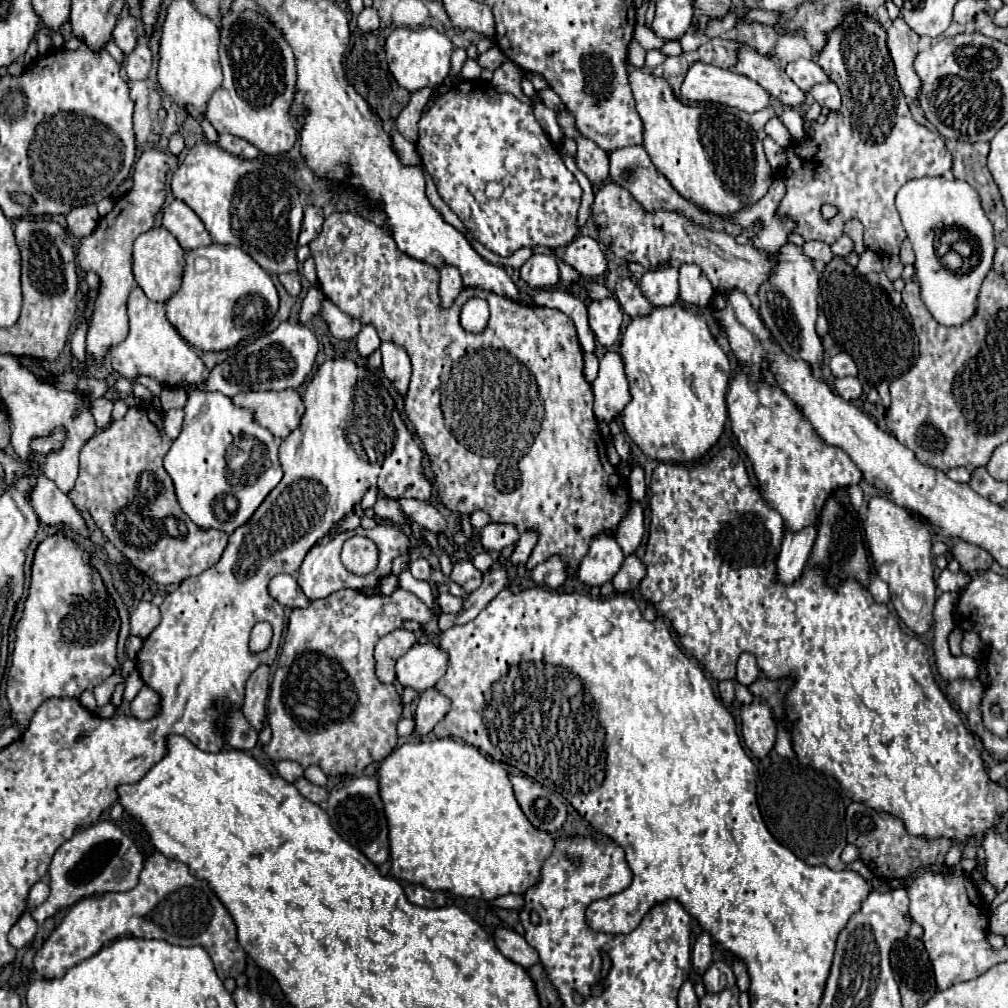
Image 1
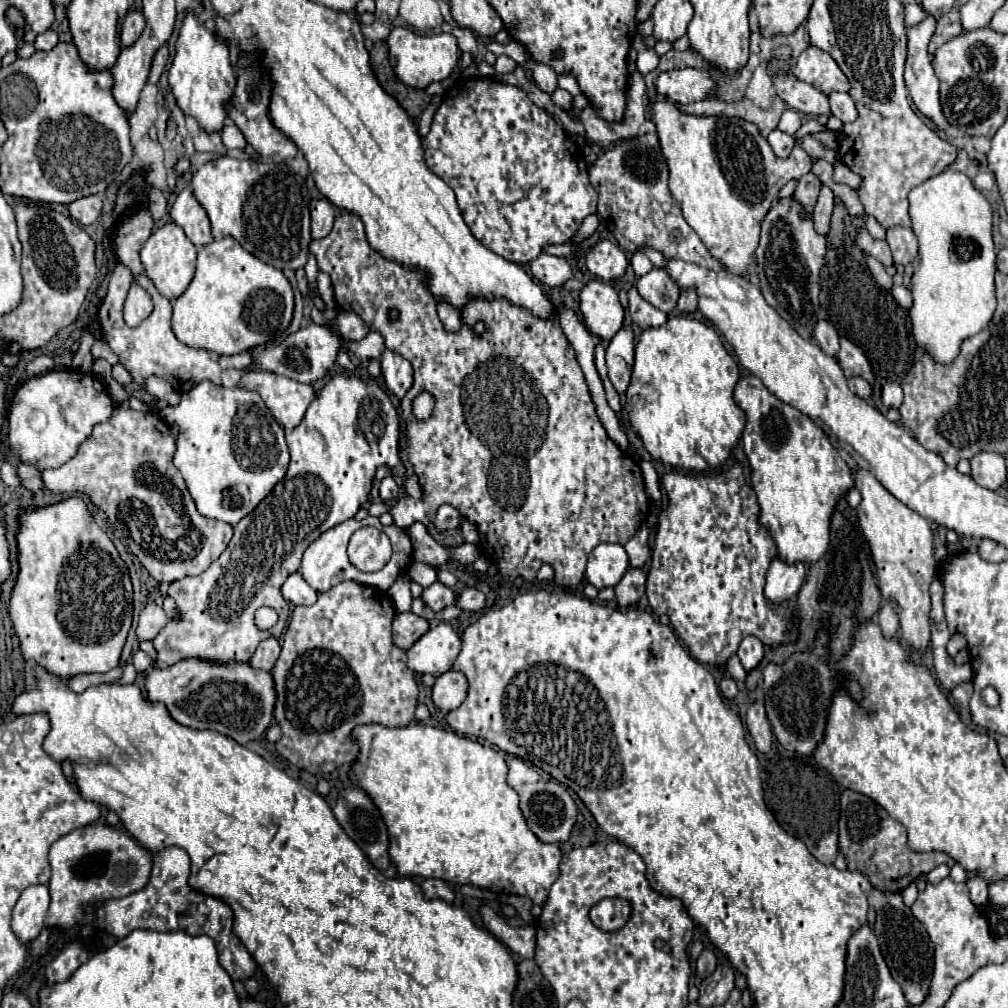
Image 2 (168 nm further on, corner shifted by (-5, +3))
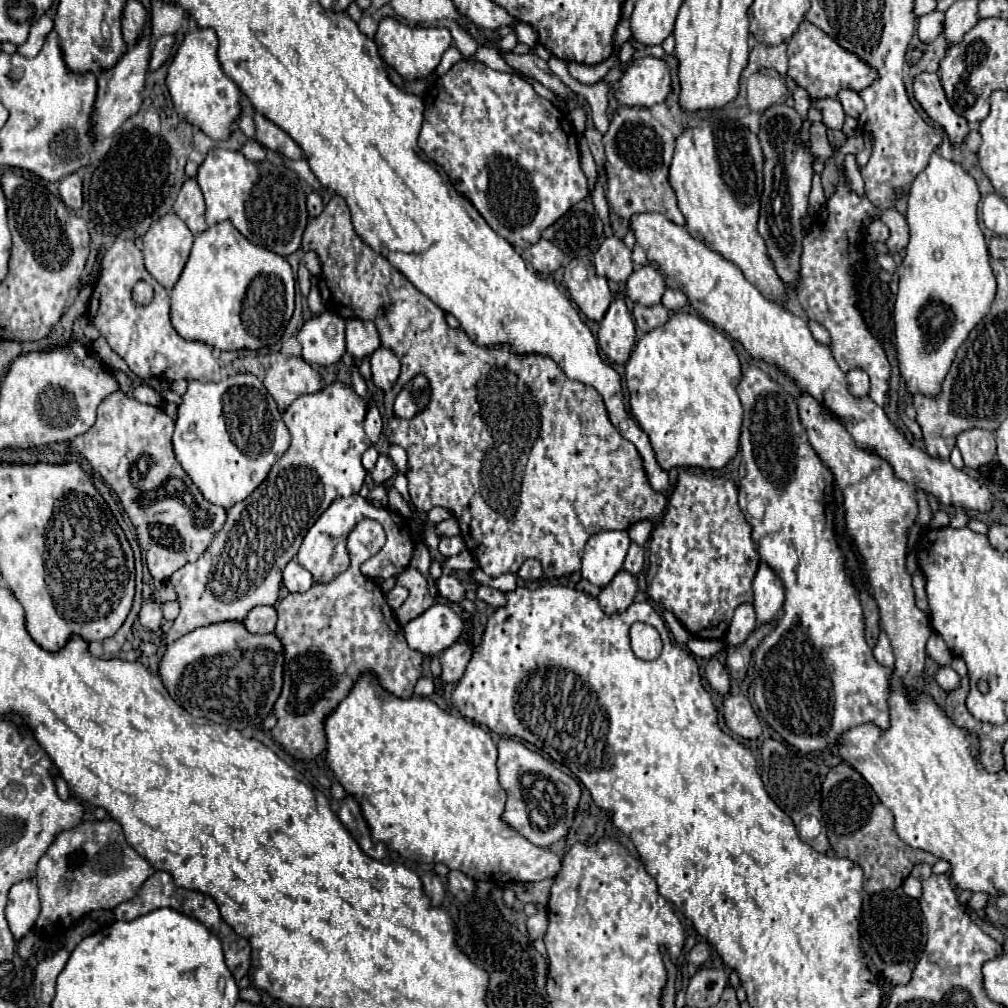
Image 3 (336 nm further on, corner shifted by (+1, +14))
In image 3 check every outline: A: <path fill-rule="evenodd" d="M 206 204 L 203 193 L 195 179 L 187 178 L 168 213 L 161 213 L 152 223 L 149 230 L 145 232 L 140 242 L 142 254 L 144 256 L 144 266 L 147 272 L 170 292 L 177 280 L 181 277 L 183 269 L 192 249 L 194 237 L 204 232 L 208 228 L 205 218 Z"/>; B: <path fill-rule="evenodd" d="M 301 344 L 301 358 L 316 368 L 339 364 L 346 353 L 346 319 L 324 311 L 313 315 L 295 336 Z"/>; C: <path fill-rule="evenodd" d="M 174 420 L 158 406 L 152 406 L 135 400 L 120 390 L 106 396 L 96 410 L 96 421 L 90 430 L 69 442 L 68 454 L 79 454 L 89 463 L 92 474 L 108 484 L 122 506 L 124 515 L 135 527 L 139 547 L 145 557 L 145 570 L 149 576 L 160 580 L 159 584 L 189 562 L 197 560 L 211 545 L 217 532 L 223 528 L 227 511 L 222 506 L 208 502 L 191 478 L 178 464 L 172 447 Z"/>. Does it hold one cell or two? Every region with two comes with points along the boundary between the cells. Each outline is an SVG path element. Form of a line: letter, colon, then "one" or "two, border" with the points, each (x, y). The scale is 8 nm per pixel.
A: two, border (171, 209), (183, 222), (195, 235)
B: one
C: one

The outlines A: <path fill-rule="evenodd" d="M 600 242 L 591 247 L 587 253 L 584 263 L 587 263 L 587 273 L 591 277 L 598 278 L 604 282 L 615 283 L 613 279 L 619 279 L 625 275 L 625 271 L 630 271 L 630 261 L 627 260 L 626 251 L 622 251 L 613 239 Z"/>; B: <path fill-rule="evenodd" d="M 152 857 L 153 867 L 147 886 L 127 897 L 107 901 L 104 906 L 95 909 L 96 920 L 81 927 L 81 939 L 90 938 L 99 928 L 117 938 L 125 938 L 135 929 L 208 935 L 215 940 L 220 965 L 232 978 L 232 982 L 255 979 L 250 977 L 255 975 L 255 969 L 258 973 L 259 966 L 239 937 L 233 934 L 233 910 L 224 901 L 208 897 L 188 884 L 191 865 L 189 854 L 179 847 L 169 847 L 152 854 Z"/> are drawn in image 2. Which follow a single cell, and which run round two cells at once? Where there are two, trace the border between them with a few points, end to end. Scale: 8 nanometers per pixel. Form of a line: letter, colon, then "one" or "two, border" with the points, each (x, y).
A: one
B: one

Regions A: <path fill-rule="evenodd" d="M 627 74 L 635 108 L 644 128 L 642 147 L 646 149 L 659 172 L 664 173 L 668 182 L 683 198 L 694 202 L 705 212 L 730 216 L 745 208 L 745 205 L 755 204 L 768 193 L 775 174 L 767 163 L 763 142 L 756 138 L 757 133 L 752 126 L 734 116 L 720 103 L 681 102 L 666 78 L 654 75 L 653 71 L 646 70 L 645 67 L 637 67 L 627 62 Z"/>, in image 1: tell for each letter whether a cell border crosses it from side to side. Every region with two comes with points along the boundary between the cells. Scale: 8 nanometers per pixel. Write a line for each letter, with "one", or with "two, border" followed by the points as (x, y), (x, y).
A: one

